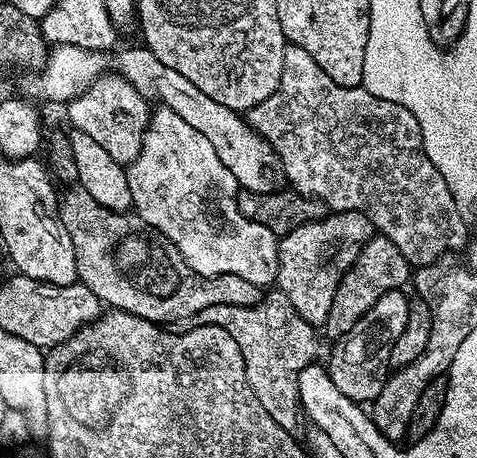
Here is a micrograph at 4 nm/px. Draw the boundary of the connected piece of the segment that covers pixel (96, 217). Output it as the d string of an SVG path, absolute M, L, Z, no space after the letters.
M71 187L67 194L63 193L58 202L59 217L65 223L65 231L69 231L69 239L73 239L73 253L77 255L78 280L93 291L104 306L124 309L143 319L149 319L164 327L170 326L187 315L196 315L205 307L214 305L255 305L261 299L260 286L249 279L241 279L241 275L221 275L220 277L203 277L177 251L177 247L163 233L158 233L153 226L145 223L134 211L113 213L101 207L89 191L82 187Z

